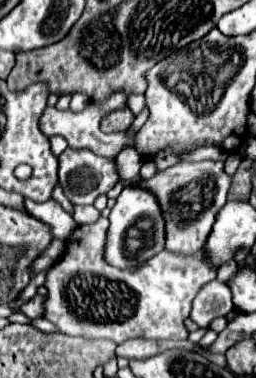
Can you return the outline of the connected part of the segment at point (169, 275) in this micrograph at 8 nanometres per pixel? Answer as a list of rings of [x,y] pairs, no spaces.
[[[100,218],[70,234],[66,254],[46,278],[46,318],[64,334],[110,338],[118,344],[130,338],[186,340],[188,332],[182,322],[190,316],[192,300],[206,282],[218,276],[218,268],[208,264],[204,248],[188,256],[162,250],[140,266],[120,270],[104,260],[106,232],[108,218]]]

